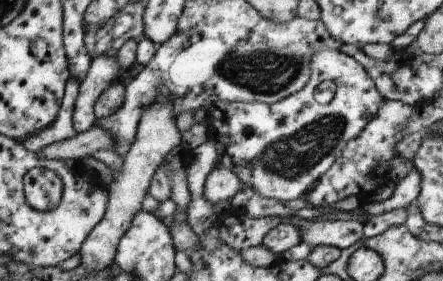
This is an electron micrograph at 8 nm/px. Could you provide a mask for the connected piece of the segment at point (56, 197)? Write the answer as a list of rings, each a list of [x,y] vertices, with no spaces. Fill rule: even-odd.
[[[34,167],[23,176],[23,195],[26,204],[35,211],[54,210],[60,202],[62,191],[59,176],[48,169]]]

